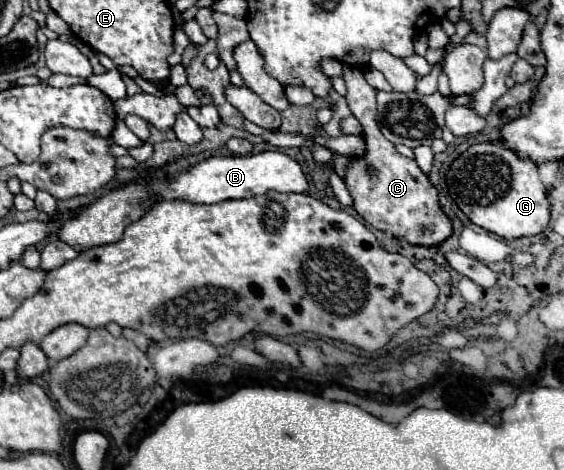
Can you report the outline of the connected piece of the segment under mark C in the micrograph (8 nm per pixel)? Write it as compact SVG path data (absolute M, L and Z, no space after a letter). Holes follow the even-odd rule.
M342 64L344 82L348 88L346 100L352 114L364 128L362 138L366 140L366 154L360 162L354 162L346 172L346 188L354 200L354 210L364 218L366 224L376 230L390 232L396 238L404 238L410 244L438 246L452 234L450 220L440 210L438 192L430 184L428 176L416 166L412 158L404 158L394 150L394 144L388 142L376 126L376 90L364 80L364 74L358 68ZM366 164L376 168L376 178L370 178Z

